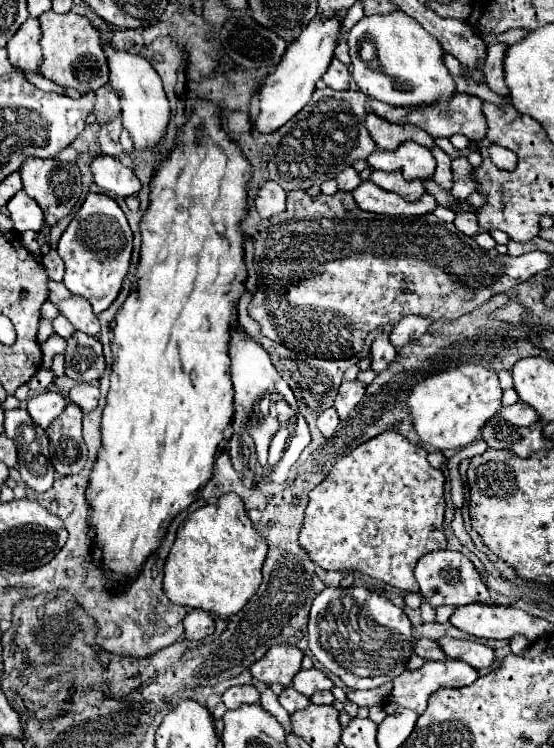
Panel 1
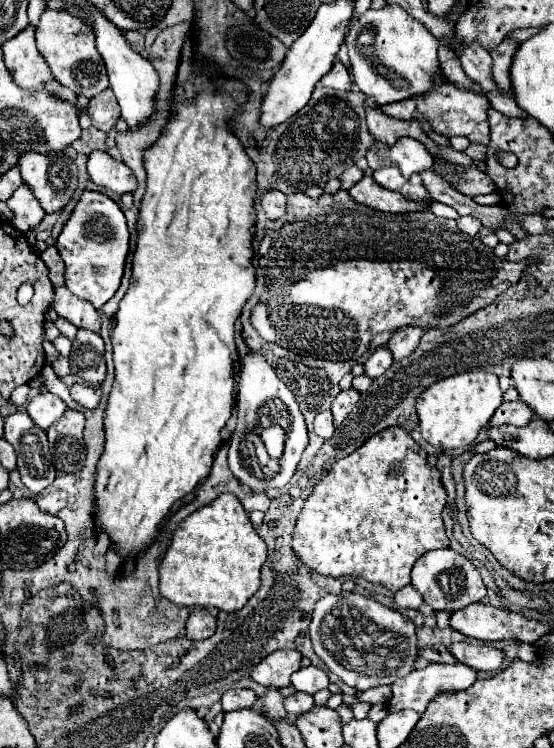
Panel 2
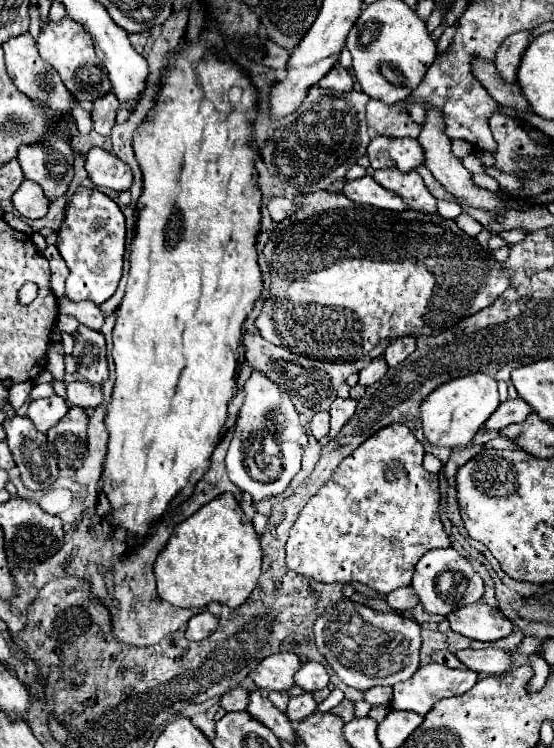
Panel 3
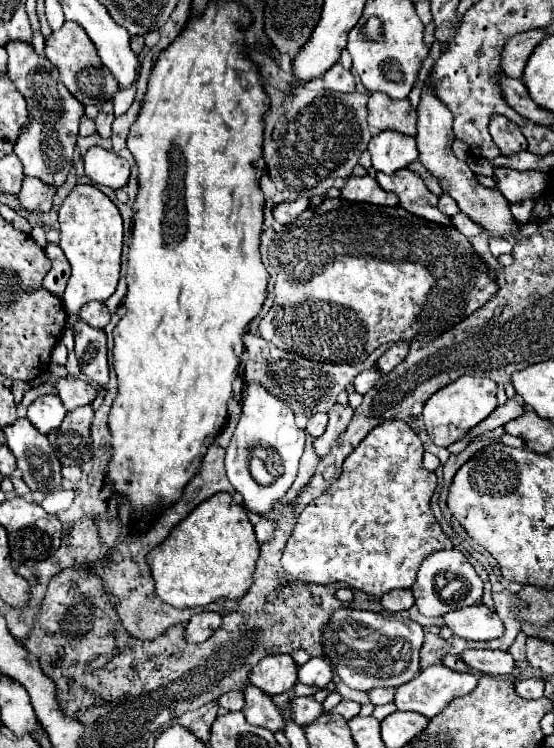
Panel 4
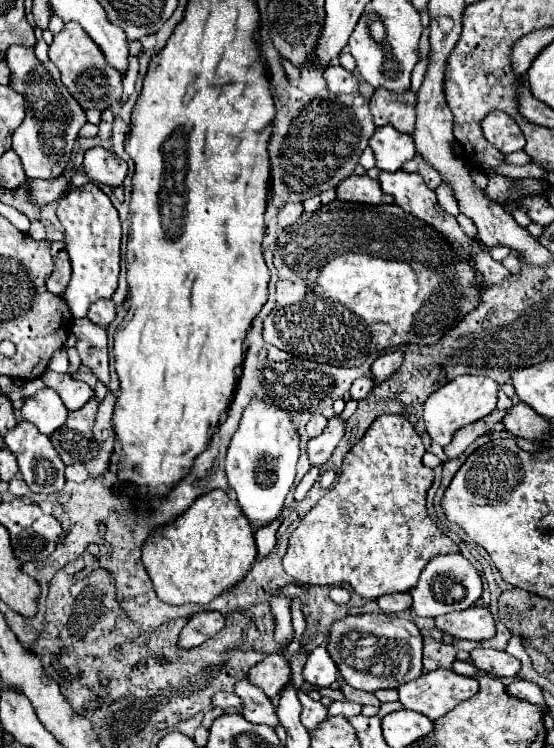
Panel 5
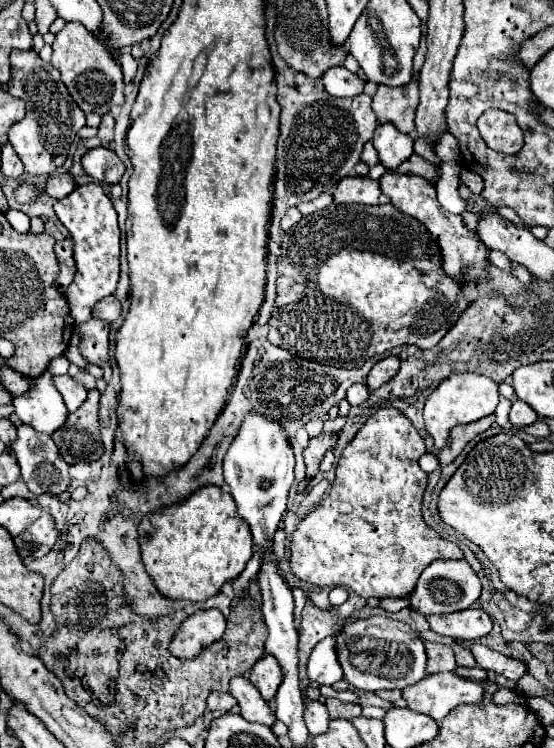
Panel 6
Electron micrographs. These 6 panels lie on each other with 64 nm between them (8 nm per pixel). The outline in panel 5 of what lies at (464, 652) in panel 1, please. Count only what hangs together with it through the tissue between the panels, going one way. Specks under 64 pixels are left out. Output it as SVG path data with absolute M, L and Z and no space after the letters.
M474 648L470 652L472 664L486 674L492 676L516 676L520 672L520 660L510 656L508 652L490 650L490 648Z

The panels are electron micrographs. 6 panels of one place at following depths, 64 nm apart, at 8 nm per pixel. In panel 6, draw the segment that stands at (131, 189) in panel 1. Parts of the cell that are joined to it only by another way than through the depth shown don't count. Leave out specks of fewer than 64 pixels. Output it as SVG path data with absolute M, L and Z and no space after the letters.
M100 146L100 148L92 148L82 156L82 166L86 170L86 174L90 174L94 180L104 182L104 184L116 184L126 166L124 162L116 156L116 152Z

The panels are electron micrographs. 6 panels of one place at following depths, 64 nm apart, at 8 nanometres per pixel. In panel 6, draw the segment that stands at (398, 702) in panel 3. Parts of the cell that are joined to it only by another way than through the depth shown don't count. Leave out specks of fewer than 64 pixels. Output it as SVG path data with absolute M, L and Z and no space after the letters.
M440 672L420 680L420 684L412 684L412 688L404 688L402 696L410 710L442 720L460 704L478 706L484 698L484 688L478 682L456 676L454 672Z

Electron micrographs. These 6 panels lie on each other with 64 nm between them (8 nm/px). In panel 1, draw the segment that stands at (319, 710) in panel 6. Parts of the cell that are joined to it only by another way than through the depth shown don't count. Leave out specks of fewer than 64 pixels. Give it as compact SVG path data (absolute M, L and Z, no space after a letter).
M286 688L280 696L278 696L280 704L288 710L288 714L294 714L296 710L304 710L310 704L308 696L302 696L300 692L296 692L294 688Z

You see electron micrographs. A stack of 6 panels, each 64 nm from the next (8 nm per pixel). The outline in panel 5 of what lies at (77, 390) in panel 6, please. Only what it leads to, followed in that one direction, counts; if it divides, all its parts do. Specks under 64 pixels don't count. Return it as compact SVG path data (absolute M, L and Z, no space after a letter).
M44 372L42 380L44 380L46 386L54 388L54 390L60 394L64 406L66 406L70 412L82 408L82 406L94 396L94 390L92 390L86 382L80 382L80 380L72 378L70 374Z

